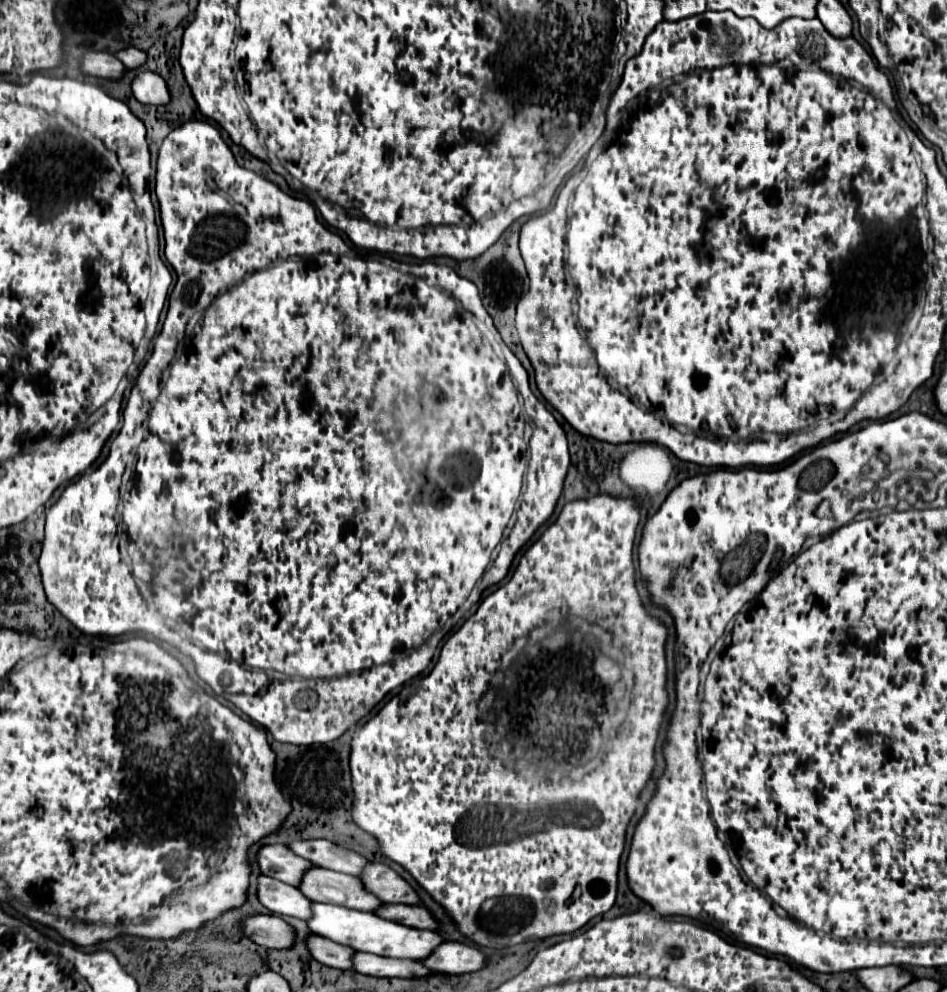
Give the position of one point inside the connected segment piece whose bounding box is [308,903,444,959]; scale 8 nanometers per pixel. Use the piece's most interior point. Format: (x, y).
(362, 931)

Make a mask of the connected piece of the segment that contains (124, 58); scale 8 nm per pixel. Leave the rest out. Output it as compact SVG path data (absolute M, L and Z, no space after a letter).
M128 47L128 49L122 49L116 53L116 57L124 63L126 69L136 69L136 67L142 67L146 63L146 53L136 49L136 47Z

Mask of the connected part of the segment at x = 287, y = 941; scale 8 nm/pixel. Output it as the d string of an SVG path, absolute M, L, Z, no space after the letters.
M254 915L244 919L244 933L266 949L290 949L296 939L296 931L282 917Z

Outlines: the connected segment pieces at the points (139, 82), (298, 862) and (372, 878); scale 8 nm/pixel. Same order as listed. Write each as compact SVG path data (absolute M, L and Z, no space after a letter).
M152 71L140 73L132 81L132 91L140 103L148 103L148 105L168 105L170 103L170 91L166 87L166 81Z
M266 845L258 851L258 863L264 875L300 887L304 869L312 869L312 863L304 857L296 857L286 845Z
M368 863L360 879L366 885L366 889L378 895L378 899L384 903L420 905L420 897L410 887L410 883L404 881L396 871L392 871L384 863Z

